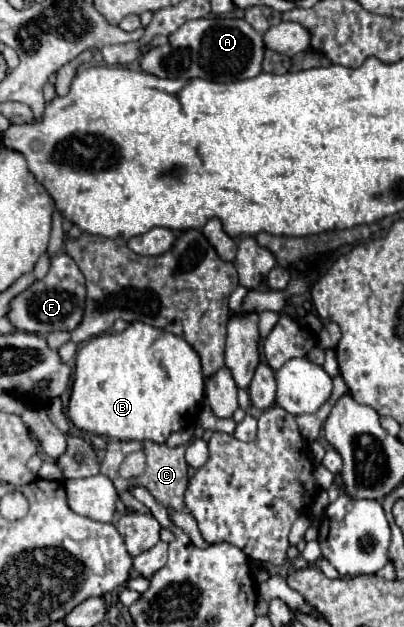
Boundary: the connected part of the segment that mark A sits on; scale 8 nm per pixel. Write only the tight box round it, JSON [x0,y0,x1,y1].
[140,18,266,82]

